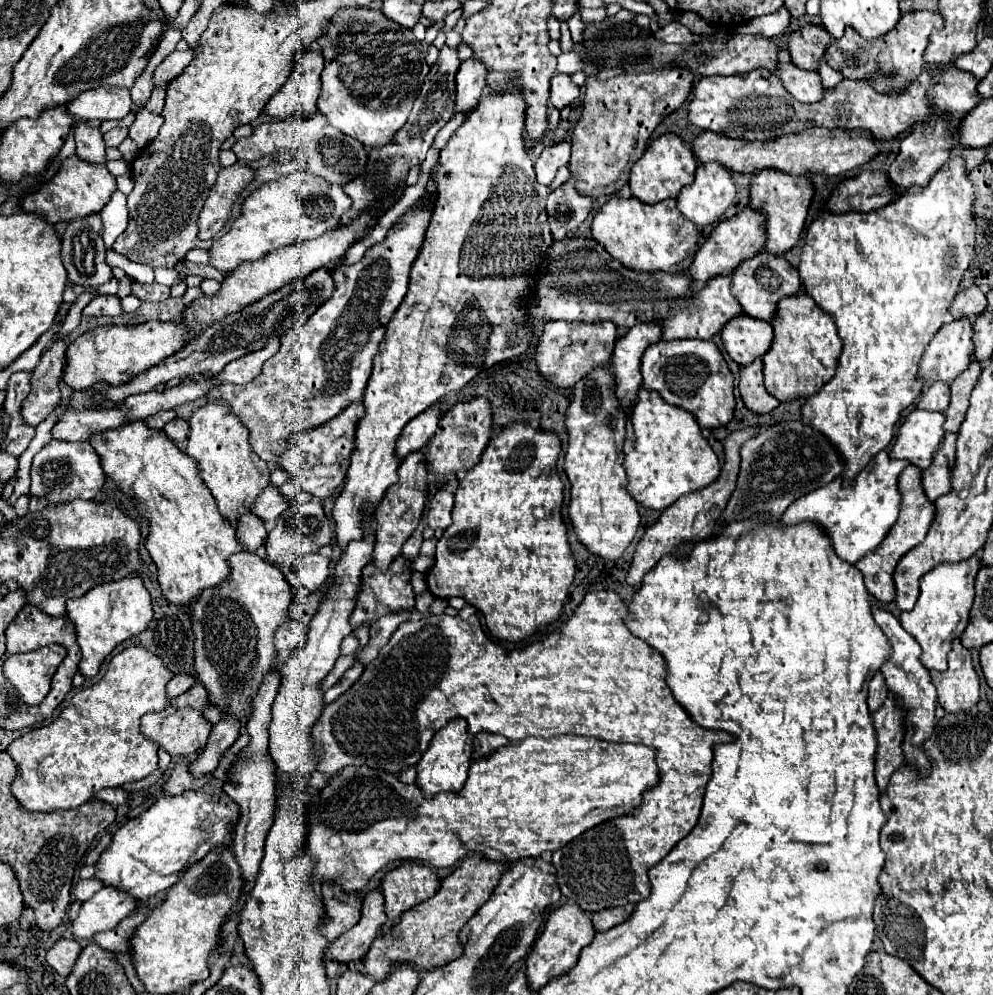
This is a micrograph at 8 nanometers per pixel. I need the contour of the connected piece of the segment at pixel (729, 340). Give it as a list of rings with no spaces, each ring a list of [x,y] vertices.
[[[742,313],[724,325],[720,333],[726,353],[738,363],[748,365],[754,359],[762,357],[772,343],[772,325],[768,321],[760,321],[756,317],[748,317]]]

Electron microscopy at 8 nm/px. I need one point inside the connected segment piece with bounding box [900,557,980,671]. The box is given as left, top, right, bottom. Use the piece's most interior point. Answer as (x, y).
(946, 593)

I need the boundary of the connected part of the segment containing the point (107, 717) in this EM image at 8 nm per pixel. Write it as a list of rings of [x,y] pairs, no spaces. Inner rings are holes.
[[[128,647],[108,665],[102,681],[78,691],[70,705],[48,727],[34,729],[8,745],[18,775],[12,781],[12,795],[24,809],[56,811],[76,809],[104,787],[134,783],[158,769],[158,745],[142,737],[140,717],[168,707],[166,683],[172,673],[154,653],[142,647]]]

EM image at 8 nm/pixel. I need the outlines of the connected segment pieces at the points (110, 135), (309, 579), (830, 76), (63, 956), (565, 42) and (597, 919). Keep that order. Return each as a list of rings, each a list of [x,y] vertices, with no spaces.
[[[110,129],[108,133],[104,133],[104,143],[106,147],[118,147],[126,135],[128,135],[128,129]]]
[[[304,555],[294,563],[294,573],[308,591],[316,591],[330,577],[330,559],[322,555]]]
[[[820,59],[820,65],[818,65],[818,75],[822,79],[822,87],[828,89],[828,87],[836,87],[840,81],[842,81],[842,75],[838,71],[834,71],[824,59]]]
[[[60,939],[46,955],[50,967],[54,967],[62,977],[68,977],[76,965],[78,955],[82,953],[82,945],[76,939]]]
[[[559,20],[559,23],[561,26],[561,37],[560,37],[561,49],[563,53],[566,53],[572,49],[573,41],[567,22]]]
[[[612,907],[612,909],[602,909],[600,913],[592,913],[592,921],[594,921],[596,931],[608,931],[626,919],[628,919],[626,907]]]

